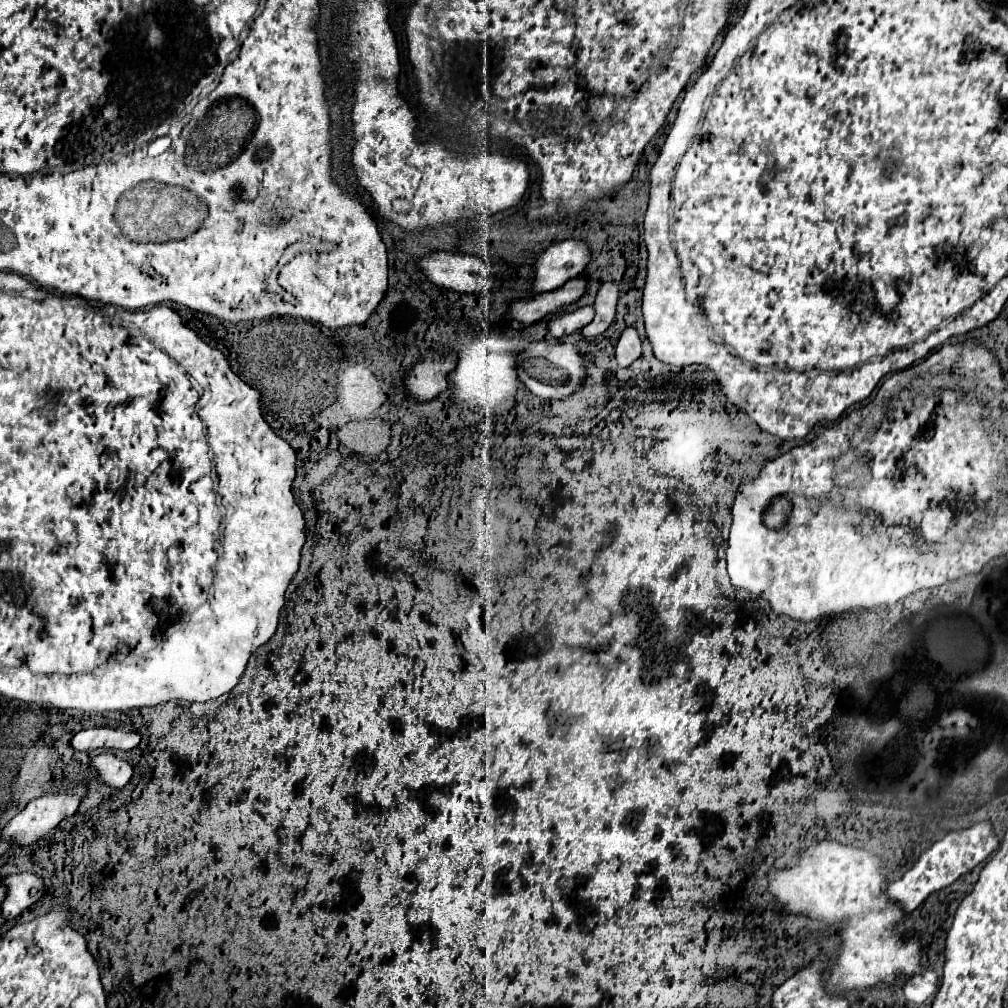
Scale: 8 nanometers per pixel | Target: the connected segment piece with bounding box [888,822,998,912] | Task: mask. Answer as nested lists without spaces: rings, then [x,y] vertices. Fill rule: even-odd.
[[[986,822],[974,824],[966,830],[950,832],[942,840],[938,840],[932,848],[928,848],[912,870],[908,870],[900,880],[896,880],[888,886],[888,896],[892,900],[896,900],[904,908],[904,912],[912,912],[926,900],[928,894],[946,888],[956,878],[970,872],[974,866],[978,866],[982,860],[986,860],[996,848],[998,848],[998,838],[994,836],[992,826]]]

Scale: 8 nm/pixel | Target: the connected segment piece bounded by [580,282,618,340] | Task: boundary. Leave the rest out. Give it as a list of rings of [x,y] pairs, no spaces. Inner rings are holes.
[[[602,282],[598,292],[596,292],[596,300],[594,300],[594,312],[596,312],[594,320],[580,330],[580,334],[584,338],[592,340],[612,324],[612,320],[616,316],[616,300],[618,300],[616,284]]]

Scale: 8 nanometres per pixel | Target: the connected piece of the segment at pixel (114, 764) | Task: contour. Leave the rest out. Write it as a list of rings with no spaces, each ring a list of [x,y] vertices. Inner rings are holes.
[[[100,752],[92,758],[90,768],[94,774],[98,774],[108,786],[112,788],[122,788],[130,776],[132,776],[132,766],[130,762],[118,758],[112,752]]]

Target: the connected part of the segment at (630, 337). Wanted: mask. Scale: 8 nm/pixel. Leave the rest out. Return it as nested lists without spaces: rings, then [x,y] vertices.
[[[626,328],[616,346],[616,360],[620,366],[630,366],[640,358],[640,338],[634,328]]]

